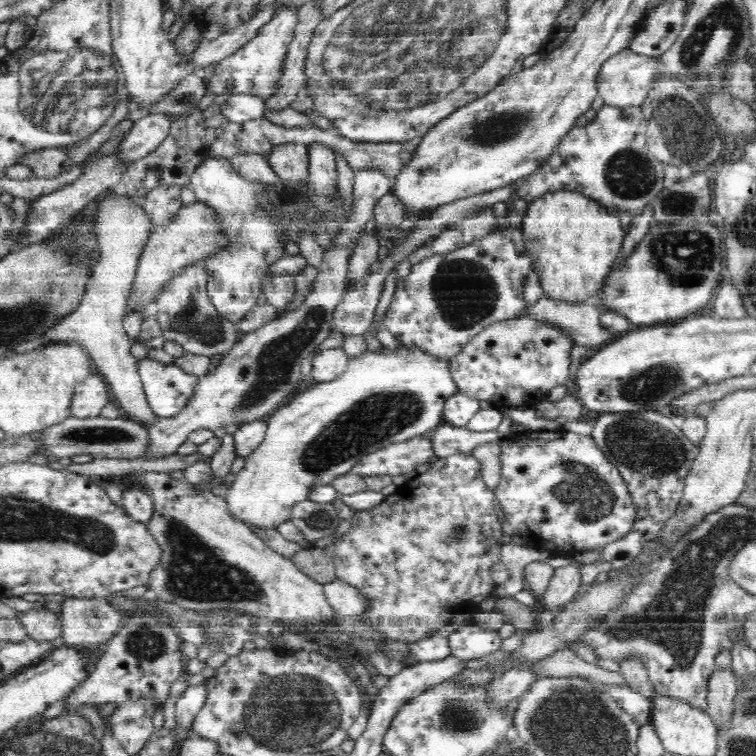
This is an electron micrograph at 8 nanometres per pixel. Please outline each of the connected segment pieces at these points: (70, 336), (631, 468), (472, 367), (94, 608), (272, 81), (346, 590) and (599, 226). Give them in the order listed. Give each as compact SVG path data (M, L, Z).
M116 188L110 192L102 201L94 203L96 216L92 236L97 257L92 264L93 274L81 305L44 337L54 343L76 343L82 347L96 364L98 374L106 383L110 399L118 407L121 417L150 430L160 418L154 414L148 402L139 373L139 360L130 353L135 339L126 332L123 322L129 313L129 300L137 281L141 256L152 233L156 232L156 226L140 202L118 193Z
M642 411L642 412L625 412L614 413L600 416L592 423L594 427L591 438L596 446L606 454L606 458L618 468L619 474L627 482L628 487L634 493L634 502L638 503L637 520L634 523L634 530L627 534L622 540L613 542L606 546L600 555L601 563L597 565L584 565L580 570L581 587L592 586L593 581L601 572L610 573L616 569L626 567L632 563L640 554L642 554L645 546L654 542L656 536L660 534L664 522L666 522L676 511L680 503L685 478L689 476L690 470L694 464L694 460L698 457L700 446L699 443L692 443L681 428L680 421L676 418L668 418L659 411Z
M512 319L504 322L496 322L475 336L462 352L451 360L449 371L458 387L458 392L466 396L489 401L498 411L509 407L535 407L540 401L545 400L550 389L554 386L562 386L568 381L569 367L572 366L568 358L572 344L564 339L564 335L558 329L538 325L530 319Z
M82 597L69 598L66 602L62 603L62 613L61 613L61 623L63 626L63 645L70 648L76 653L82 655L82 659L86 661L86 678L78 684L83 685L85 680L88 678L88 674L91 673L91 670L96 666L96 660L98 656L103 653L103 644L108 642L115 634L118 632L118 629L121 626L122 614L111 604L106 603L102 598L98 599L84 599Z
M280 4L267 24L262 26L260 32L246 46L219 62L212 70L210 78L206 82L203 80L206 94L214 94L217 97L230 92L231 96L250 94L264 99L270 98L281 76L280 68L288 52L288 45L300 24L298 14L302 6L304 5Z
M348 583L325 584L325 593L328 602L344 616L362 616L370 610L370 599Z
M558 190L534 198L522 216L524 245L529 250L544 294L570 302L582 302L593 297L603 286L610 266L620 257L625 233L622 224L615 216L615 210L588 198L585 194L569 190Z

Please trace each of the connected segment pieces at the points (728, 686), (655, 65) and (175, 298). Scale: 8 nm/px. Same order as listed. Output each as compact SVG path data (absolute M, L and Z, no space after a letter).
M714 668L709 678L707 692L708 709L705 711L720 726L726 722L733 712L732 702L739 684L738 674L730 668Z
M623 50L605 62L598 76L597 92L606 105L617 109L641 108L650 90L665 77L659 59Z
M201 263L181 269L162 286L155 301L157 313L154 317L162 329L163 337L177 342L185 351L212 357L214 354L222 355L232 350L238 341L234 323L218 314L206 294L206 273Z

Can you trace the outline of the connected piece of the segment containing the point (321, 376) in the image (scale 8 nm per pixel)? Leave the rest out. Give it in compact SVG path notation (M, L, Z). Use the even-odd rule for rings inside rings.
M343 348L321 350L313 358L311 380L318 383L335 381L347 369L350 359Z

